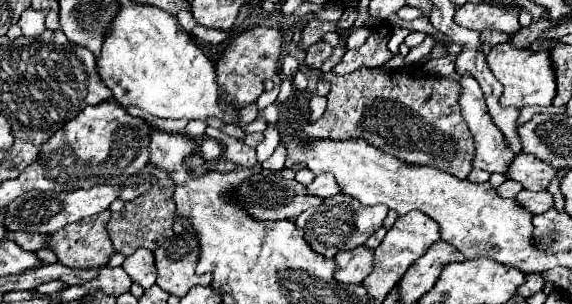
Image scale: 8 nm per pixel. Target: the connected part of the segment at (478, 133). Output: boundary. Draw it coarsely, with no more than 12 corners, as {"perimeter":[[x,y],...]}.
{"perimeter":[[461,75],[461,115],[475,137],[473,167],[509,175],[503,133],[481,87]]}

